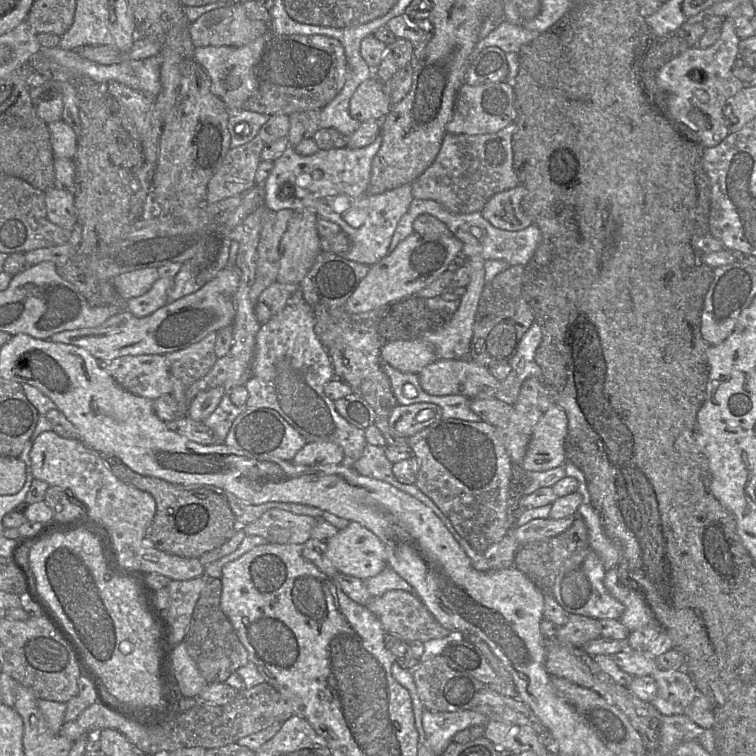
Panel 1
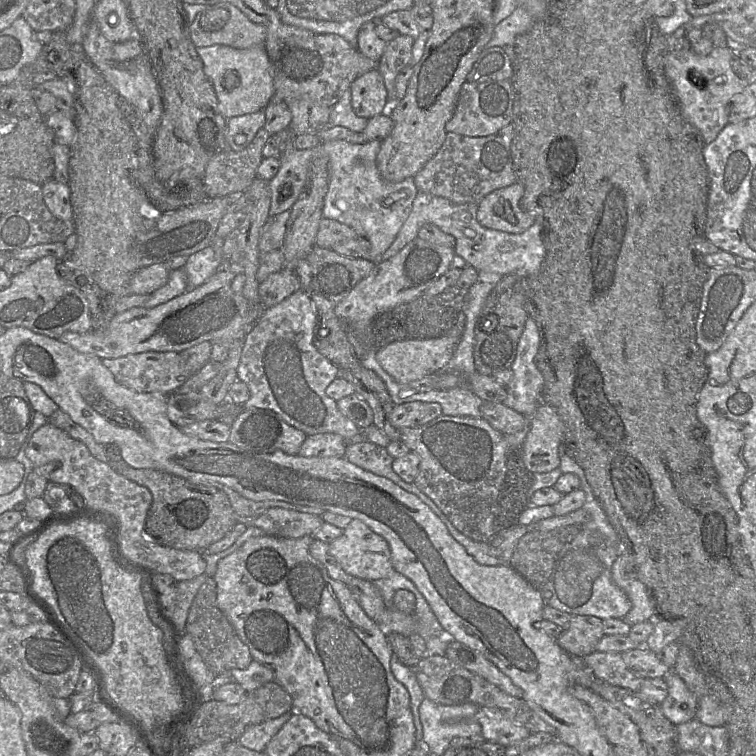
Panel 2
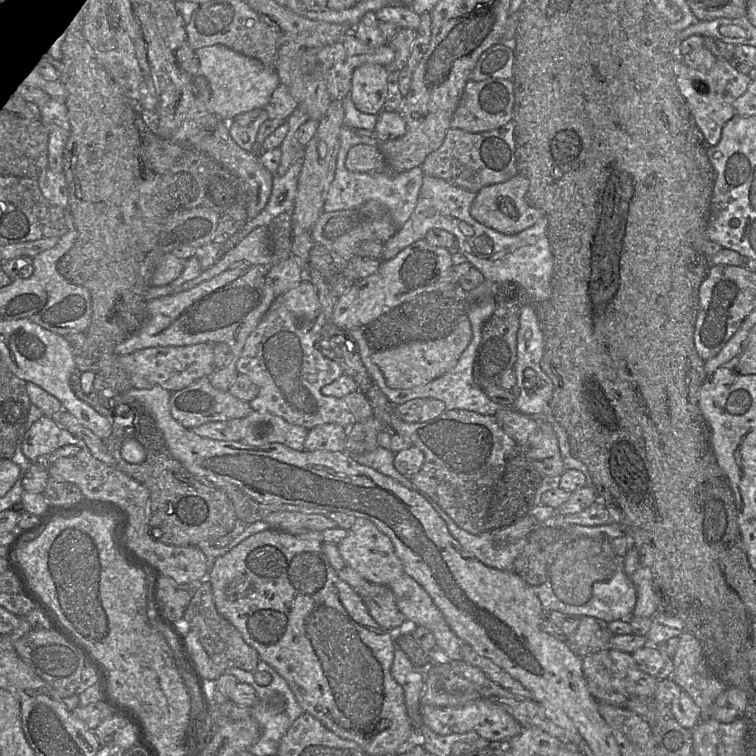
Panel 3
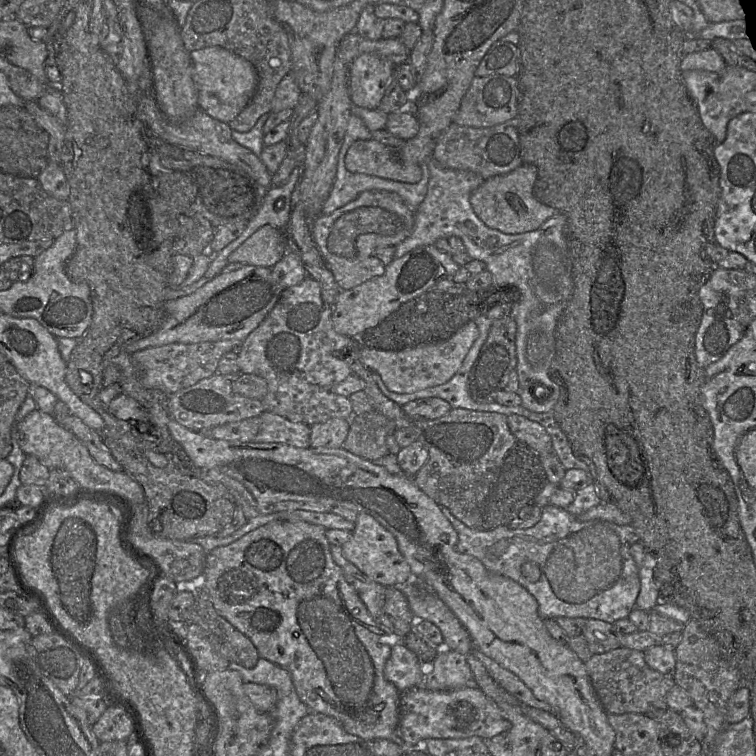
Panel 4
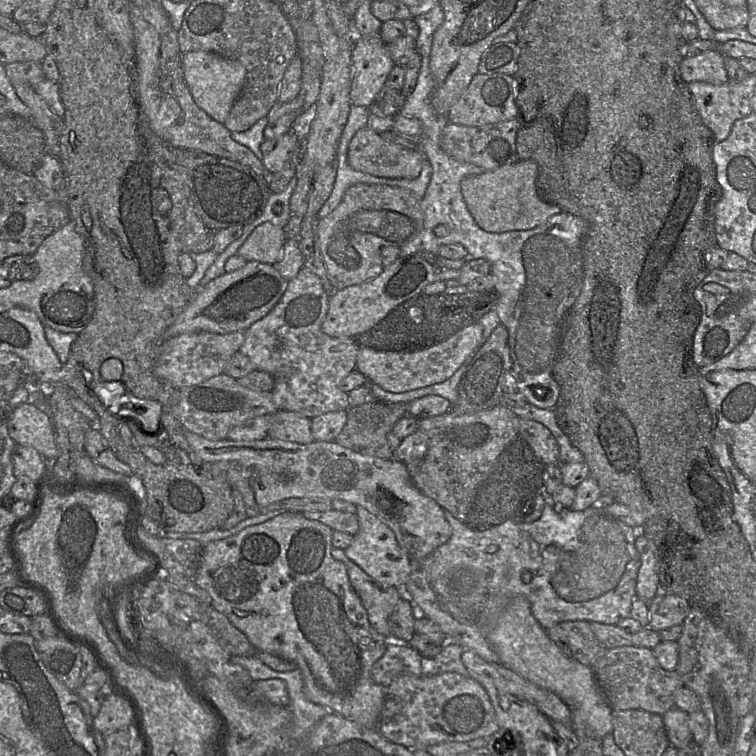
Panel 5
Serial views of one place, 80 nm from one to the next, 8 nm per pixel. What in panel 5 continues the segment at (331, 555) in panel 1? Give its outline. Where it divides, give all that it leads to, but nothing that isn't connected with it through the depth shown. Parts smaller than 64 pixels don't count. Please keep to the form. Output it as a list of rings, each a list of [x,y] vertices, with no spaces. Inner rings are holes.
[[[356,506],[359,531],[352,543],[344,550],[345,555],[367,575],[382,585],[403,588],[410,577],[411,559],[398,544],[394,532],[378,517],[362,506]]]

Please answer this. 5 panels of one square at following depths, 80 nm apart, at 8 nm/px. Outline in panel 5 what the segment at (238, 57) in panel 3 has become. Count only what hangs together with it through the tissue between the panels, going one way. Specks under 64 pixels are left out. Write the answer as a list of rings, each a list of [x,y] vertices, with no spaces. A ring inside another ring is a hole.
[[[191,51],[183,54],[182,65],[185,82],[195,103],[213,119],[224,123],[245,83],[245,67],[239,61],[206,51]]]

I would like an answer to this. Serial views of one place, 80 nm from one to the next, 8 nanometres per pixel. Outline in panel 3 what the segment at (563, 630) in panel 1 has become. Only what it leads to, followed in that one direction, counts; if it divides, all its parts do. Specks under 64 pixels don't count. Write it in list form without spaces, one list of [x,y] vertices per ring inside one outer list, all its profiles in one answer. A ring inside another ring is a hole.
[[[582,616],[576,632],[567,638],[566,643],[575,654],[583,658],[586,655],[610,649],[609,643],[612,636],[606,621]]]

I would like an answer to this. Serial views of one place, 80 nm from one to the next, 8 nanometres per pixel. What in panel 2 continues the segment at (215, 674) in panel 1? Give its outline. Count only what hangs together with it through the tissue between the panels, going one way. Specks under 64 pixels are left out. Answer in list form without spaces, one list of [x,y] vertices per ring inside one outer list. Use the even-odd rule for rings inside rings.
[[[212,577],[199,588],[189,609],[185,632],[191,637],[194,646],[207,667],[217,676],[231,669],[246,669],[253,661],[249,648],[241,641],[225,615],[217,607],[217,585]]]

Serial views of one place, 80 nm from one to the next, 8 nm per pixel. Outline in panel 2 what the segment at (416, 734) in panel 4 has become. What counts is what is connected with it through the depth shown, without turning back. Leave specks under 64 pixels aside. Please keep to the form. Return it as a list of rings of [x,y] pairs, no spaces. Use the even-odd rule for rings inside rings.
[[[480,707],[473,720],[481,725],[481,734],[486,740],[504,746],[517,743],[531,733],[529,729],[513,722],[502,712],[489,707]]]

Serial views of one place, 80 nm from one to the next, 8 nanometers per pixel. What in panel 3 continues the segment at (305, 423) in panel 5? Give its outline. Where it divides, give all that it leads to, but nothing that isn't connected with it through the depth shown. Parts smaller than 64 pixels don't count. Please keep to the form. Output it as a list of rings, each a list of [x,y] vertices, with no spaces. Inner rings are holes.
[[[252,411],[242,421],[244,437],[240,442],[243,444],[259,447],[281,443],[293,450],[305,451],[304,442],[309,433],[307,428],[291,424],[269,412]]]

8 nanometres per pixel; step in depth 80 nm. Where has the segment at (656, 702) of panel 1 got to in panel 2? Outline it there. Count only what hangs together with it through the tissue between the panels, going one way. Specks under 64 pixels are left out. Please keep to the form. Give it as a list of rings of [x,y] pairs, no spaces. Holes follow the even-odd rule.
[[[669,671],[663,679],[668,687],[668,695],[660,707],[666,718],[676,726],[695,719],[698,699],[685,682],[673,671]]]

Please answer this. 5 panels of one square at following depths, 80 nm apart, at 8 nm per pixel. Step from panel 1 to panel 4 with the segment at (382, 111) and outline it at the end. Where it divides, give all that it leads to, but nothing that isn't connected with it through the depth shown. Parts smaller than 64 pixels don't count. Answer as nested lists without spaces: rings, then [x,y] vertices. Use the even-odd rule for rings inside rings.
[[[364,53],[349,65],[349,95],[359,107],[377,109],[387,84],[394,75],[394,64],[372,53]]]

